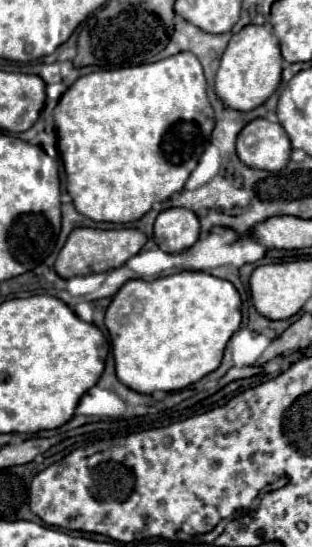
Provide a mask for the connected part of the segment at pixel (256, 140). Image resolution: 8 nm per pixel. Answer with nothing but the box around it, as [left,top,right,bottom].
[236,118,292,172]

